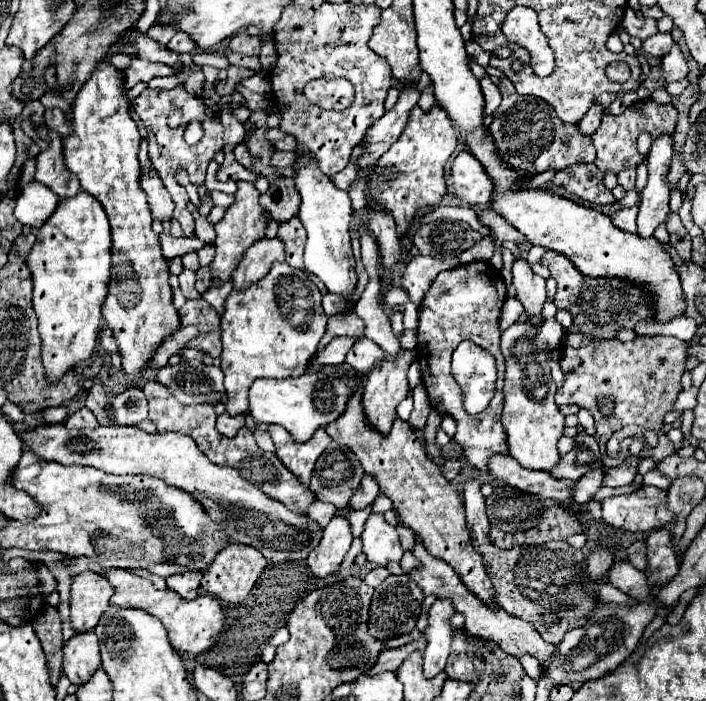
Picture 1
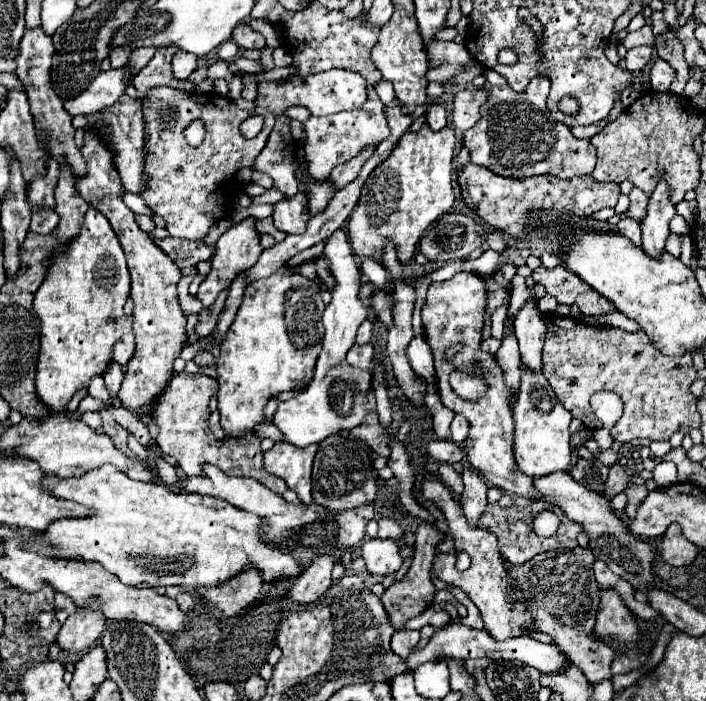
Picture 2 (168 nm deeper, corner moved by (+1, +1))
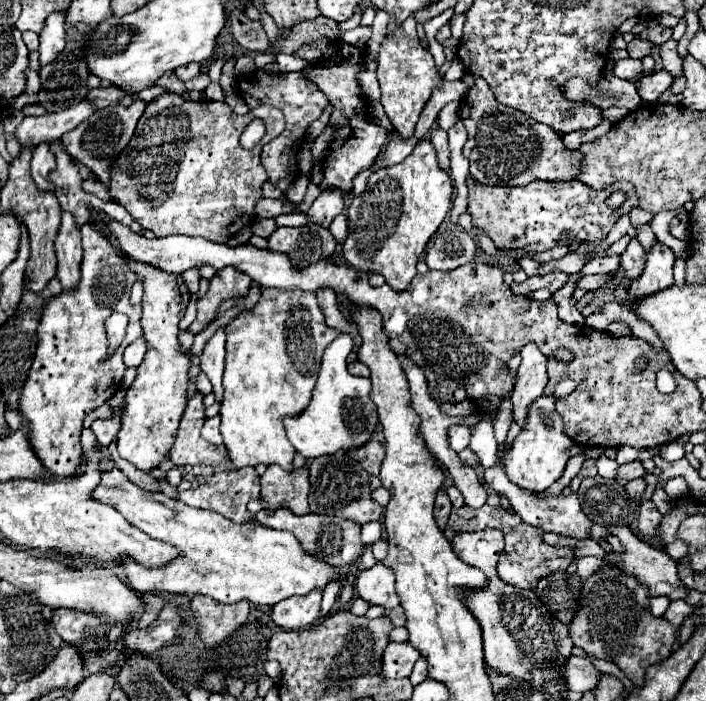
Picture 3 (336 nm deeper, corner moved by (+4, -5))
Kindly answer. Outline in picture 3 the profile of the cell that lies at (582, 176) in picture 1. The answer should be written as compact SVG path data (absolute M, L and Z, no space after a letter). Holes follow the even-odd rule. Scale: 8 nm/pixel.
M534 180L528 186L518 188L484 186L478 182L468 184L468 212L472 214L472 224L480 228L498 248L524 248L528 252L544 252L558 242L562 230L570 230L572 240L604 240L614 222L632 206L638 206L638 196L630 182L618 182L604 190L594 190L578 180ZM618 190L626 194L626 202L620 208L610 208L606 200Z

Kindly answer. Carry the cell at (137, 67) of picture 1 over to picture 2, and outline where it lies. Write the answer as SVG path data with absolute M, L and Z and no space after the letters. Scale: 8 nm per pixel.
M127 68L101 72L83 94L67 100L63 104L63 108L67 110L69 116L79 116L79 114L85 116L85 114L105 110L105 108L113 106L117 102L117 98L125 92L125 88L129 84L127 78L129 78Z

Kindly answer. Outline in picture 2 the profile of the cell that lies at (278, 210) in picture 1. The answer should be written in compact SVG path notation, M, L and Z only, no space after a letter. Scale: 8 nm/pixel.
M297 192L293 198L287 198L279 204L275 204L273 220L275 220L275 228L281 232L303 234L307 228L307 220L309 220L307 194Z

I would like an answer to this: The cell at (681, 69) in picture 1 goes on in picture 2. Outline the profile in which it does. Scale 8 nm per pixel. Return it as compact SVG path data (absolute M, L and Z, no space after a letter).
M657 58L653 68L651 68L651 86L653 86L653 90L667 92L673 78L675 78L675 70L663 58Z

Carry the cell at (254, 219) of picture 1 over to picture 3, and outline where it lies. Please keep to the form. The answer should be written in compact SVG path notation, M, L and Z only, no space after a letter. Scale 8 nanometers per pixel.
M222 268L210 278L210 288L208 292L198 300L198 314L196 320L190 324L190 330L198 334L202 328L206 328L212 318L216 308L220 306L222 300L232 298L232 296L246 296L252 280L244 272L238 272L236 268Z

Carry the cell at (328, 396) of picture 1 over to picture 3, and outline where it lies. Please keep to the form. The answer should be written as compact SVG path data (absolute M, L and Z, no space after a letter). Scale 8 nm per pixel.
M340 332L326 346L316 388L312 392L312 402L298 416L284 418L284 428L290 444L308 460L324 454L334 454L338 450L350 450L350 448L356 448L358 444L364 444L366 440L370 440L378 424L376 408L368 398L370 378L350 376L350 372L346 370L346 356L352 352L352 348L354 348L352 338L346 332Z

